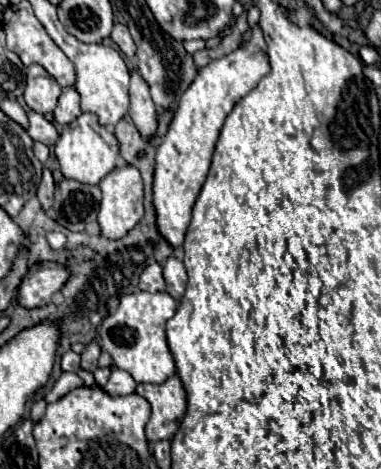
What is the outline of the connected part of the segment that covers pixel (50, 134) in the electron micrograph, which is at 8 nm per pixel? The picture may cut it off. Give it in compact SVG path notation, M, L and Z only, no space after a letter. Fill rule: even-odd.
M27 111L27 117L29 117L29 127L27 127L27 133L33 141L41 141L45 143L47 147L55 145L59 133L57 129L53 127L53 123L49 123L41 113L35 113L35 111Z

